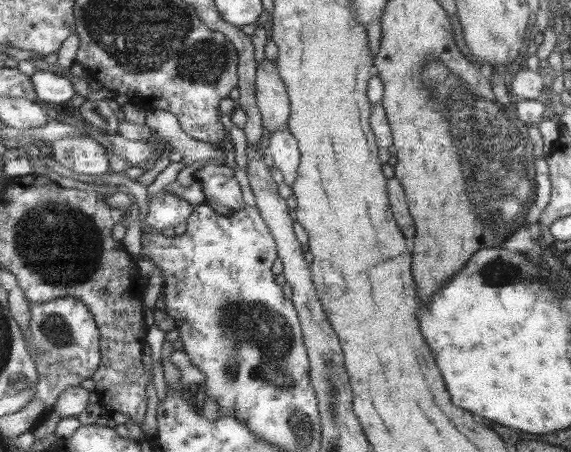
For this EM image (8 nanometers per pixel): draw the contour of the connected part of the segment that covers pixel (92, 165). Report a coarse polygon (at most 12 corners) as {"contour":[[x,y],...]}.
{"contour":[[87,139],[51,142],[63,167],[85,175],[110,173],[105,147]]}

